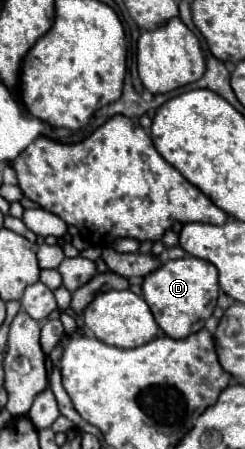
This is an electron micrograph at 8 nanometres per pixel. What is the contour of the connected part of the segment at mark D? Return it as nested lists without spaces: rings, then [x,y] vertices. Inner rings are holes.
[[[184,257],[168,261],[150,275],[144,277],[142,297],[148,303],[160,329],[172,339],[184,339],[204,327],[204,321],[212,315],[218,299],[218,273],[216,267],[198,257]]]

